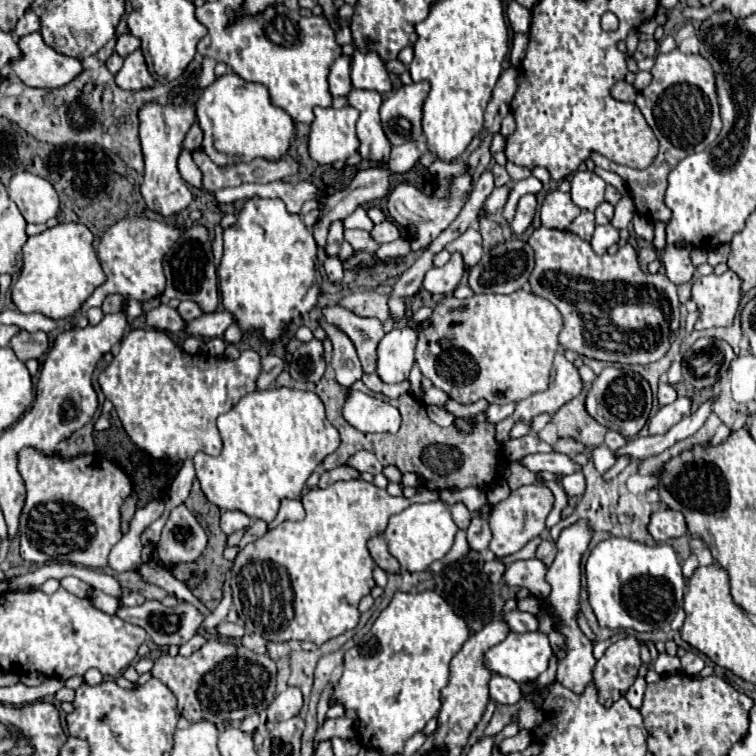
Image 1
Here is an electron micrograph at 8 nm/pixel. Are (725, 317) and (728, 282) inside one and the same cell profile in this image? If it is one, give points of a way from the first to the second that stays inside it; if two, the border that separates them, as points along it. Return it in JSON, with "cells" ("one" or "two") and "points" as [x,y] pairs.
{"cells":"one","points":[[728,300]]}

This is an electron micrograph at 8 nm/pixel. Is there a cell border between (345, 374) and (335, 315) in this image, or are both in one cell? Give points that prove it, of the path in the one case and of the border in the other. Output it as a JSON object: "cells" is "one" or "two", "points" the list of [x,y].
{"cells":"two","points":[[323,319],[328,324],[339,328],[350,338],[359,356],[363,374]]}

